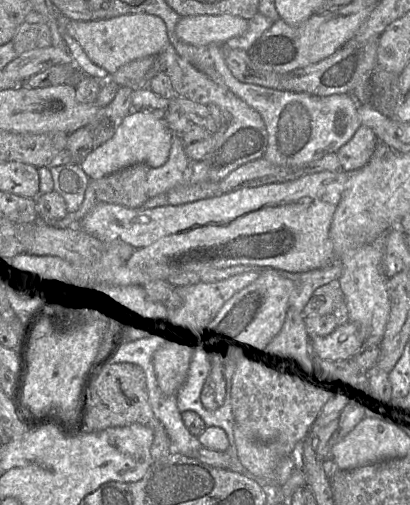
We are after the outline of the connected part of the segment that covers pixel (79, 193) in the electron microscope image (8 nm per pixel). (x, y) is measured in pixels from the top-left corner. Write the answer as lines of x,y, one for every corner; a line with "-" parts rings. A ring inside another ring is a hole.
64,164
50,169
54,190
65,199
68,213
77,211
84,201
90,178
80,164

